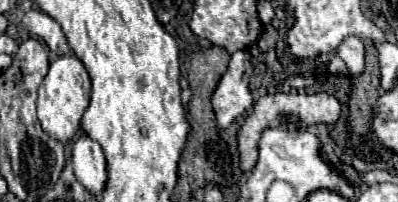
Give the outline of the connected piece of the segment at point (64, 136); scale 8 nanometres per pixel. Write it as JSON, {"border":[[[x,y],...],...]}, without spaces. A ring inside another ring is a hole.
{"border":[[[74,52],[58,56],[50,62],[48,74],[38,88],[38,118],[42,128],[58,142],[68,142],[80,128],[80,120],[90,102],[90,78],[84,64],[74,56]]]}

